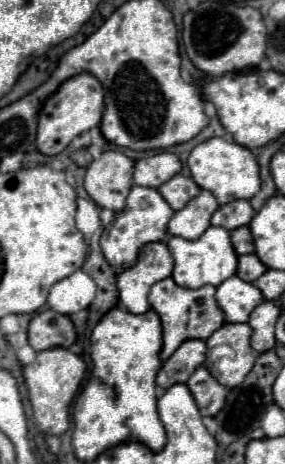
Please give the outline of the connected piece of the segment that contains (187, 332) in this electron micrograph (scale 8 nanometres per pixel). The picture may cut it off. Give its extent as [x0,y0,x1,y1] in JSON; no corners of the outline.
[149,278,225,360]

